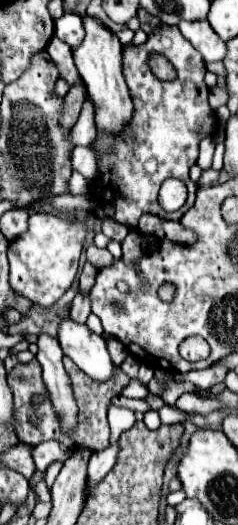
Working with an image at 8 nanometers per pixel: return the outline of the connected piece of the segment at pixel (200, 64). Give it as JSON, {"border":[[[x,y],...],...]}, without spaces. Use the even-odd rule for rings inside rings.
{"border":[[[166,25],[162,31],[148,35],[145,43],[124,45],[122,47],[122,65],[124,79],[134,101],[134,115],[122,135],[116,135],[112,147],[106,153],[98,153],[94,145],[90,149],[96,155],[98,177],[94,179],[92,195],[114,207],[114,219],[136,227],[142,213],[154,213],[162,219],[180,221],[180,217],[194,205],[196,183],[190,181],[188,169],[198,159],[198,145],[206,135],[212,135],[216,129],[216,115],[208,105],[208,87],[204,83],[206,65],[202,55],[180,35],[178,27]],[[153,53],[164,55],[176,69],[174,81],[160,81],[152,75],[148,59]],[[176,177],[182,179],[188,187],[190,199],[182,209],[166,213],[158,203],[158,189],[164,179]]]}

